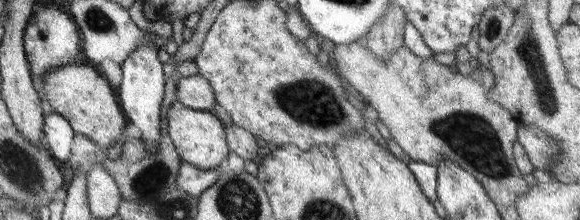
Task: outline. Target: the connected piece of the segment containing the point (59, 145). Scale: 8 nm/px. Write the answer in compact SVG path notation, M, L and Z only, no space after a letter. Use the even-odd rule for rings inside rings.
M53 112L43 117L41 129L49 146L49 156L63 162L69 161L71 143L75 134L70 124L62 116Z

